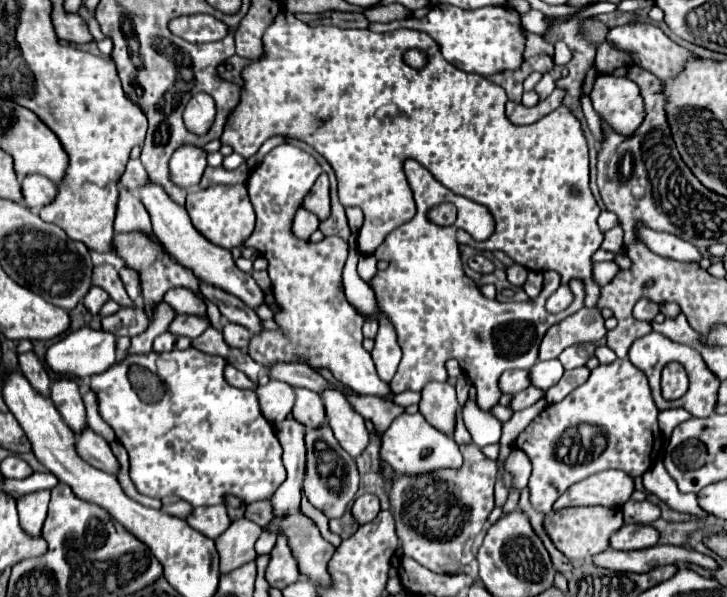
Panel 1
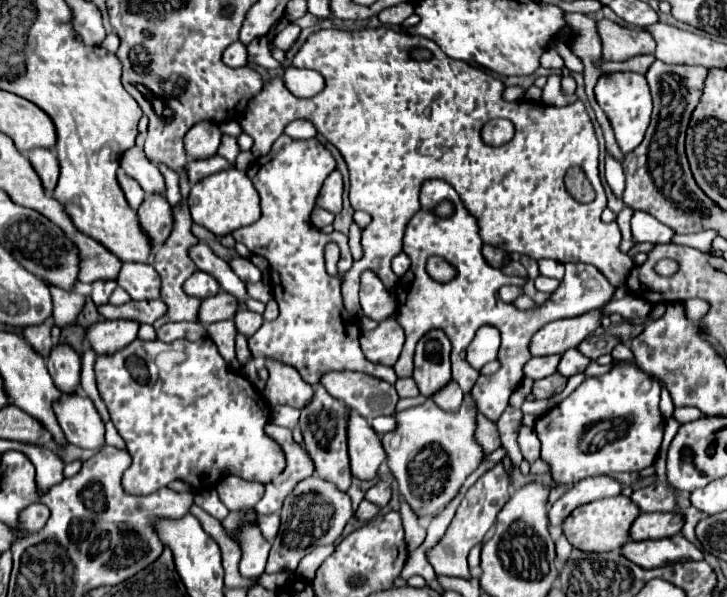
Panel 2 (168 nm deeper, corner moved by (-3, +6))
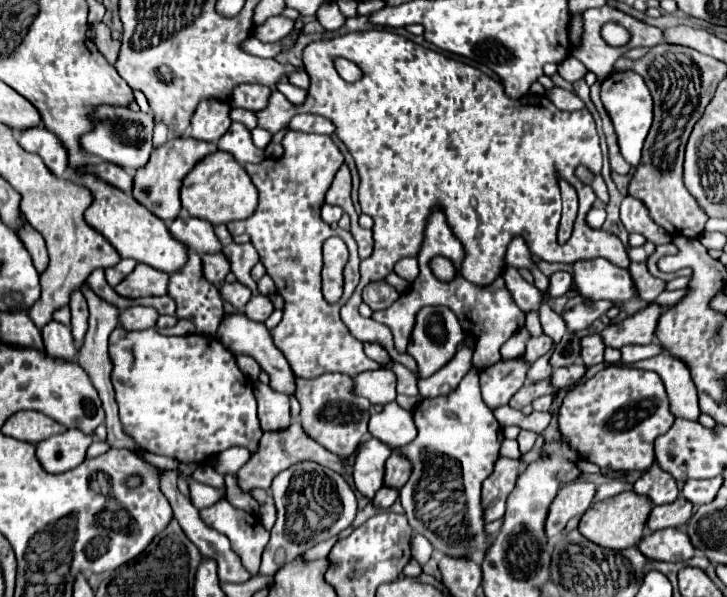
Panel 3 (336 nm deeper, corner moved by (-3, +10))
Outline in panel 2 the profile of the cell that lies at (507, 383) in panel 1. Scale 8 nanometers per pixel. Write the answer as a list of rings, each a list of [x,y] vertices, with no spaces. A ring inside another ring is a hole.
[[[560,354],[556,356],[540,356],[540,358],[530,358],[530,362],[524,366],[524,376],[526,378],[534,378],[534,380],[540,380],[540,378],[546,378],[550,374],[556,372],[556,366],[560,362]]]

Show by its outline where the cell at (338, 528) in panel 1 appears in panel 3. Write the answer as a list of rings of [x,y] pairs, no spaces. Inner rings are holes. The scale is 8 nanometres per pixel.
[[[380,488],[378,492],[376,492],[376,496],[372,498],[372,504],[376,506],[376,508],[390,508],[392,504],[394,504],[394,500],[398,498],[398,490],[392,490],[392,488]]]

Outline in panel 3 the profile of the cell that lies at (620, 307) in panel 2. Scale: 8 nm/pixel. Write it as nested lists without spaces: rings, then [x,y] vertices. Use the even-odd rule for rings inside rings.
[[[588,302],[588,304],[578,304],[574,306],[572,310],[564,312],[564,322],[568,326],[568,330],[572,332],[578,332],[578,330],[584,330],[588,328],[596,318],[600,318],[602,314],[606,314],[612,306],[618,306],[616,302]]]

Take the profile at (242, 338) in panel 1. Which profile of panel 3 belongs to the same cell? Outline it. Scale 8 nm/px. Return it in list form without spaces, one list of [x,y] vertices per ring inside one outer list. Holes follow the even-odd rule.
[[[252,296],[250,302],[244,306],[244,314],[254,322],[264,322],[272,314],[274,306],[266,296]]]

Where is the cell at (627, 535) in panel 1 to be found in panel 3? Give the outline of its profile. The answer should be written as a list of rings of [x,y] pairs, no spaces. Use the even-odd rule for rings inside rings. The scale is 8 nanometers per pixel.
[[[678,496],[676,502],[672,504],[664,504],[664,506],[654,506],[650,516],[648,516],[648,530],[656,532],[656,530],[664,530],[664,528],[676,528],[684,522],[688,522],[690,514],[692,514],[692,504]]]

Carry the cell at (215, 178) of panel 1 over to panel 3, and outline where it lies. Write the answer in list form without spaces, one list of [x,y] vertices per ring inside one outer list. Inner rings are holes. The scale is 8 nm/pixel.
[[[168,138],[168,142],[152,152],[152,158],[148,160],[148,166],[144,170],[136,172],[134,178],[134,198],[140,200],[154,216],[164,220],[166,224],[174,222],[180,214],[180,186],[184,176],[208,154],[214,154],[218,150],[212,142],[196,142],[194,138]]]

